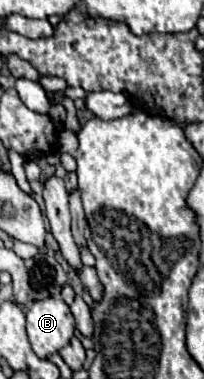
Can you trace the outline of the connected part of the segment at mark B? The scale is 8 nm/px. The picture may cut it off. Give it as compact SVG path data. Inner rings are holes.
M63 299L35 301L27 311L27 335L37 357L45 359L69 345L75 333L75 319Z

